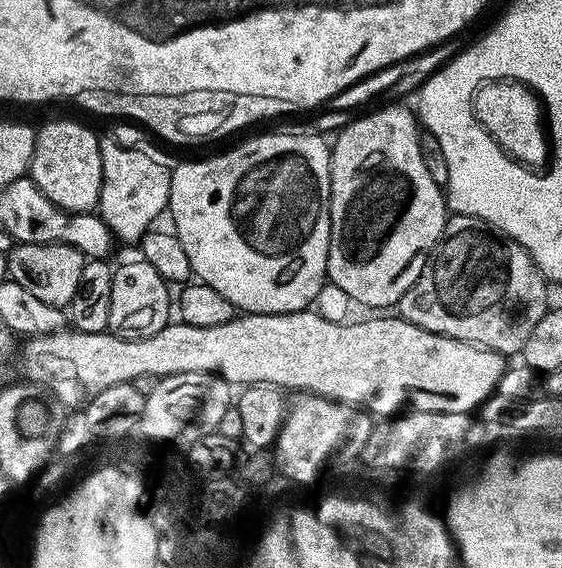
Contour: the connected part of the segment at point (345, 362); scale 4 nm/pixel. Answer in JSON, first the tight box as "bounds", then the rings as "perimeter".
{"bounds":[19,308,509,416],"perimeter":[[[308,308],[306,310],[298,310],[297,312],[293,312],[292,314],[248,314],[246,312],[240,313],[233,320],[229,320],[225,324],[217,324],[213,328],[193,328],[193,324],[185,324],[184,322],[175,320],[172,321],[165,328],[161,328],[161,332],[157,332],[153,336],[145,336],[144,338],[118,338],[116,334],[110,332],[104,332],[102,334],[90,334],[89,332],[81,332],[80,330],[74,328],[64,328],[62,330],[58,330],[57,332],[53,332],[52,334],[42,334],[41,336],[37,336],[36,338],[26,339],[22,344],[23,351],[19,354],[19,370],[24,379],[26,381],[37,385],[42,386],[46,393],[50,394],[52,398],[55,399],[56,402],[62,404],[67,408],[83,408],[86,407],[86,404],[89,400],[93,400],[93,396],[97,396],[97,392],[105,392],[105,388],[113,388],[113,384],[121,384],[122,382],[133,382],[137,376],[153,376],[154,378],[168,378],[171,374],[184,374],[185,372],[201,372],[202,374],[217,374],[220,378],[224,378],[226,382],[229,384],[236,384],[235,382],[243,382],[239,384],[266,384],[268,386],[277,386],[282,388],[287,392],[302,392],[305,394],[319,394],[323,398],[328,398],[329,400],[333,400],[334,402],[343,402],[346,406],[354,406],[358,409],[367,411],[368,414],[372,416],[378,416],[378,414],[391,414],[387,416],[395,416],[400,412],[425,412],[425,413],[465,413],[470,414],[472,412],[478,411],[479,405],[484,402],[485,399],[488,398],[489,395],[496,393],[499,388],[499,381],[501,380],[501,376],[507,371],[509,362],[506,357],[502,354],[498,354],[495,350],[487,350],[483,346],[474,346],[472,342],[462,342],[461,340],[457,340],[456,338],[450,338],[449,336],[441,336],[440,334],[434,334],[433,332],[429,332],[425,328],[421,328],[417,324],[409,324],[403,318],[398,316],[392,316],[392,318],[367,318],[364,322],[330,322],[327,318],[322,318],[319,314],[314,314],[314,309]]]}

